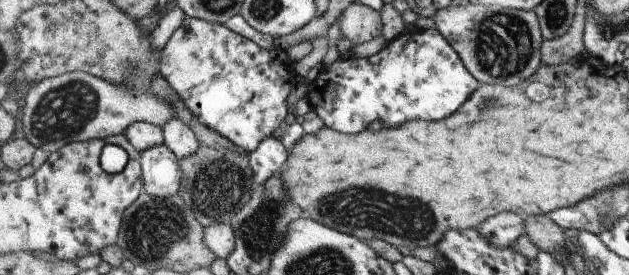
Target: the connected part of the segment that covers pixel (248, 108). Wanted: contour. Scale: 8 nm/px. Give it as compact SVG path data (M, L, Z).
M187 17L183 26L167 42L160 64L160 75L187 104L195 118L247 153L257 150L263 140L273 137L275 130L278 130L283 122L288 122L287 98L293 92L298 77L293 72L289 54L283 48L274 46L272 50L265 50L253 40L243 38L241 34L229 30L223 24Z

